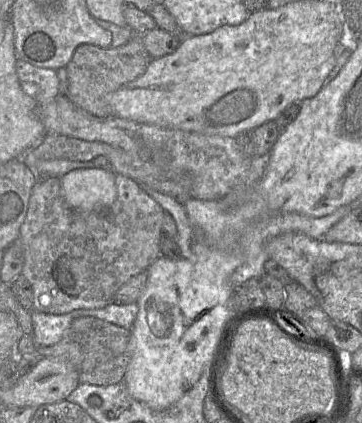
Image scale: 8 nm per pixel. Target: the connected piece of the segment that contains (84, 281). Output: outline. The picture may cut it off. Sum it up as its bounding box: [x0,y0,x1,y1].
[18,174,164,315]

